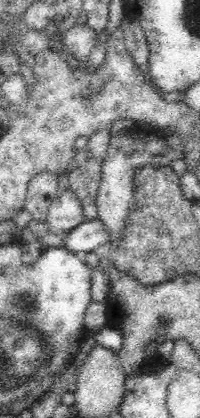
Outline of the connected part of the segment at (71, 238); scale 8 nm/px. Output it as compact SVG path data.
M97 218L92 221L82 221L71 232L68 232L63 247L70 252L94 252L108 241L107 228Z

